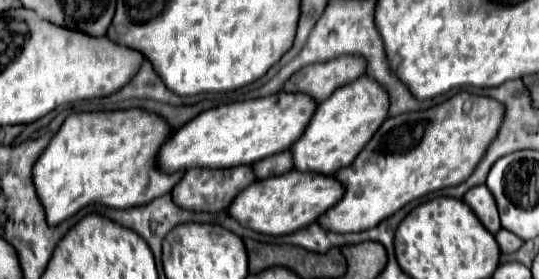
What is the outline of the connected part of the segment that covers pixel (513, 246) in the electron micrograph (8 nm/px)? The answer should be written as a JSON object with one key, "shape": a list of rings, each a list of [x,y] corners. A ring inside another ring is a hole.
{"shape":[[[501,229],[497,235],[495,235],[497,243],[499,243],[499,249],[501,253],[515,253],[521,245],[523,245],[523,239],[519,239],[515,233],[507,231],[507,229]]]}

